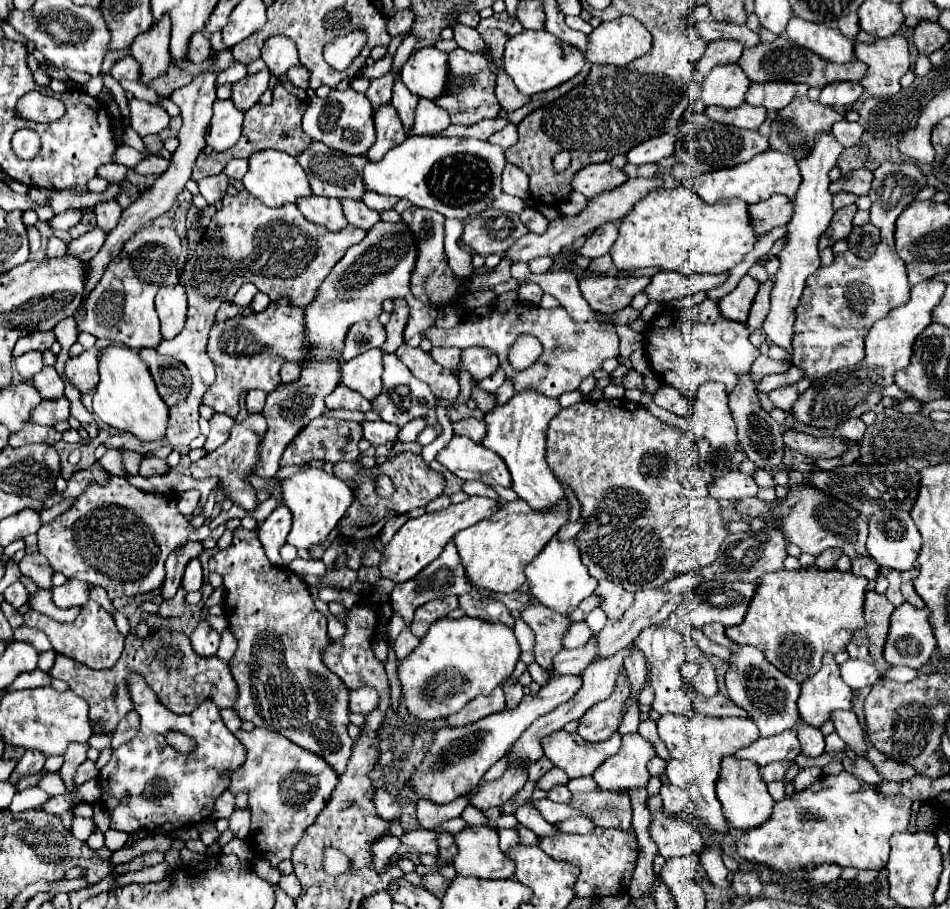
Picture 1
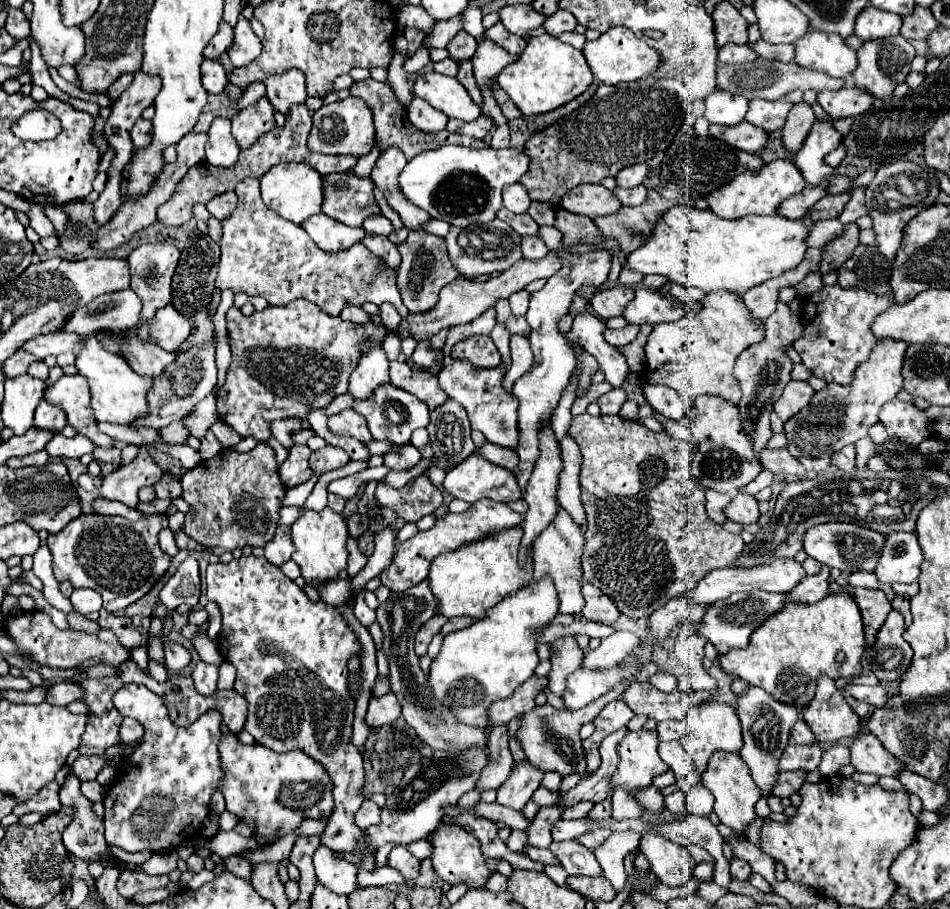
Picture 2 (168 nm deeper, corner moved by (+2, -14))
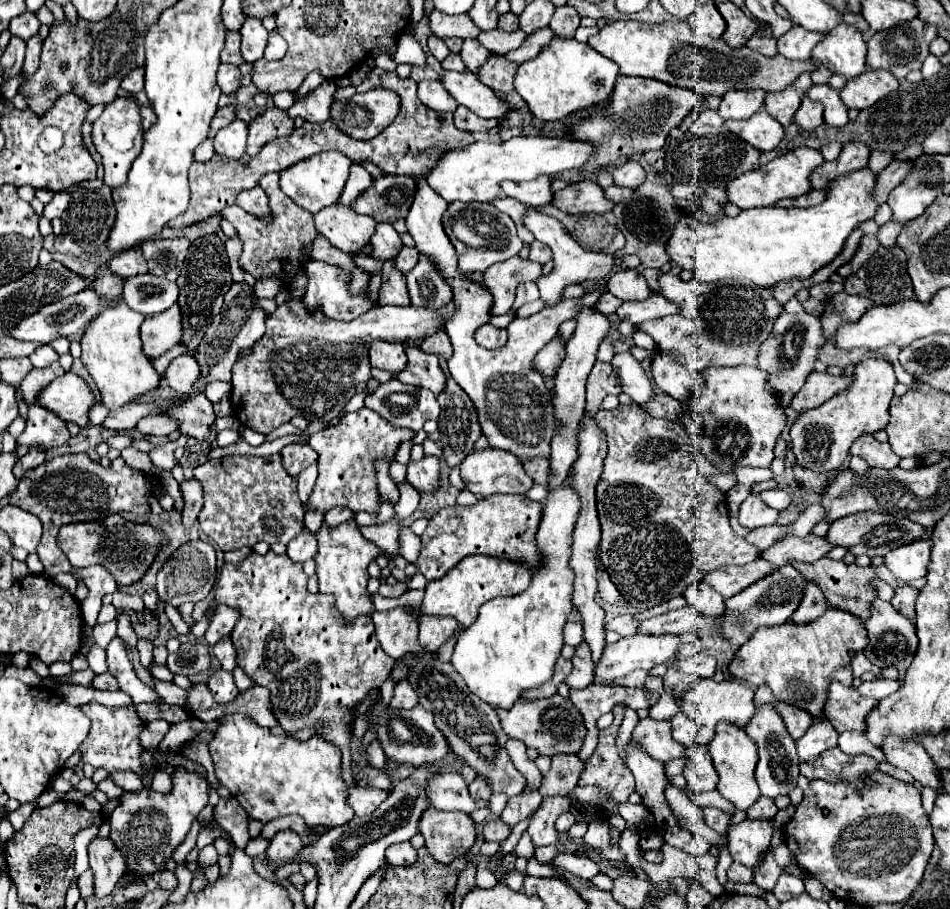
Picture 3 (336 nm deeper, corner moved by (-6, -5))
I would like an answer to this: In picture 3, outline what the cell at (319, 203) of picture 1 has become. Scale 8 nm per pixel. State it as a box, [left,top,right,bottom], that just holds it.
[315,205,375,253]

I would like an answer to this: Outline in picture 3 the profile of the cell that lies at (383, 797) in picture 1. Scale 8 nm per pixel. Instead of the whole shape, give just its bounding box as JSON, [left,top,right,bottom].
[349,787,387,817]

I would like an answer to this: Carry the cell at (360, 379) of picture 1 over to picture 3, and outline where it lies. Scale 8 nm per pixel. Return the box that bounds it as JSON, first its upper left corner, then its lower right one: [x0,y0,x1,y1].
[369,339,407,375]

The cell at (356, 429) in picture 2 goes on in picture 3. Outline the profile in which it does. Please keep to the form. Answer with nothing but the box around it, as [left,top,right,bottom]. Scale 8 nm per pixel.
[309,407,413,511]

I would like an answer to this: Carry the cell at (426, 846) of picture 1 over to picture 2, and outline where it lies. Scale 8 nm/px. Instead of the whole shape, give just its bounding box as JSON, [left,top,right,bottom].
[387,846,421,878]

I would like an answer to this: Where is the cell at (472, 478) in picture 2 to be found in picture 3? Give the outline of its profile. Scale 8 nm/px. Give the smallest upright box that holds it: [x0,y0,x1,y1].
[459,449,533,497]

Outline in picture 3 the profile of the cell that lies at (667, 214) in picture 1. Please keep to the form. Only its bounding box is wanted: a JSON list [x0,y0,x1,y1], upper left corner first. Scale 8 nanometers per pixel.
[667,169,877,287]

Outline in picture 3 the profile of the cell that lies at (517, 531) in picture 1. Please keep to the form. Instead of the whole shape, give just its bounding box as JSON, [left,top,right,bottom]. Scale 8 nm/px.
[423,555,531,627]

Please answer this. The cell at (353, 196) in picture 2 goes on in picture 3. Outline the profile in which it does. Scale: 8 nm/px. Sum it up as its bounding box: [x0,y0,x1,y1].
[351,175,415,223]

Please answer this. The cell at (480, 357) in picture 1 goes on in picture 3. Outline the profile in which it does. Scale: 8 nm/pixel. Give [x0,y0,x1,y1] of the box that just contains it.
[475,323,507,349]

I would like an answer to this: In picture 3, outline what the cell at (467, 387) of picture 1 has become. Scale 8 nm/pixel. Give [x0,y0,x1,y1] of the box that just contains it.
[484,257,541,315]

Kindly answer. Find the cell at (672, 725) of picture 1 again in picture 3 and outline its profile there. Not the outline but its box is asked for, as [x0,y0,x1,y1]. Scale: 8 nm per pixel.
[685,745,719,795]

